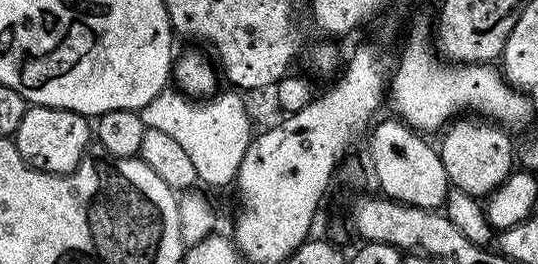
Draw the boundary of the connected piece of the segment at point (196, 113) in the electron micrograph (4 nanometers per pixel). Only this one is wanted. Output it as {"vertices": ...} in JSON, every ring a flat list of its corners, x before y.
{"vertices":[[228,90,204,101,177,97,172,103,168,97,162,97,139,112,146,129,158,131,163,138,170,139,189,158,194,173,209,187,225,187,228,183,230,186,236,180,239,165,243,165,243,153,247,153,249,140,255,134,255,128,249,124,249,111,240,99,242,96,236,90]]}

